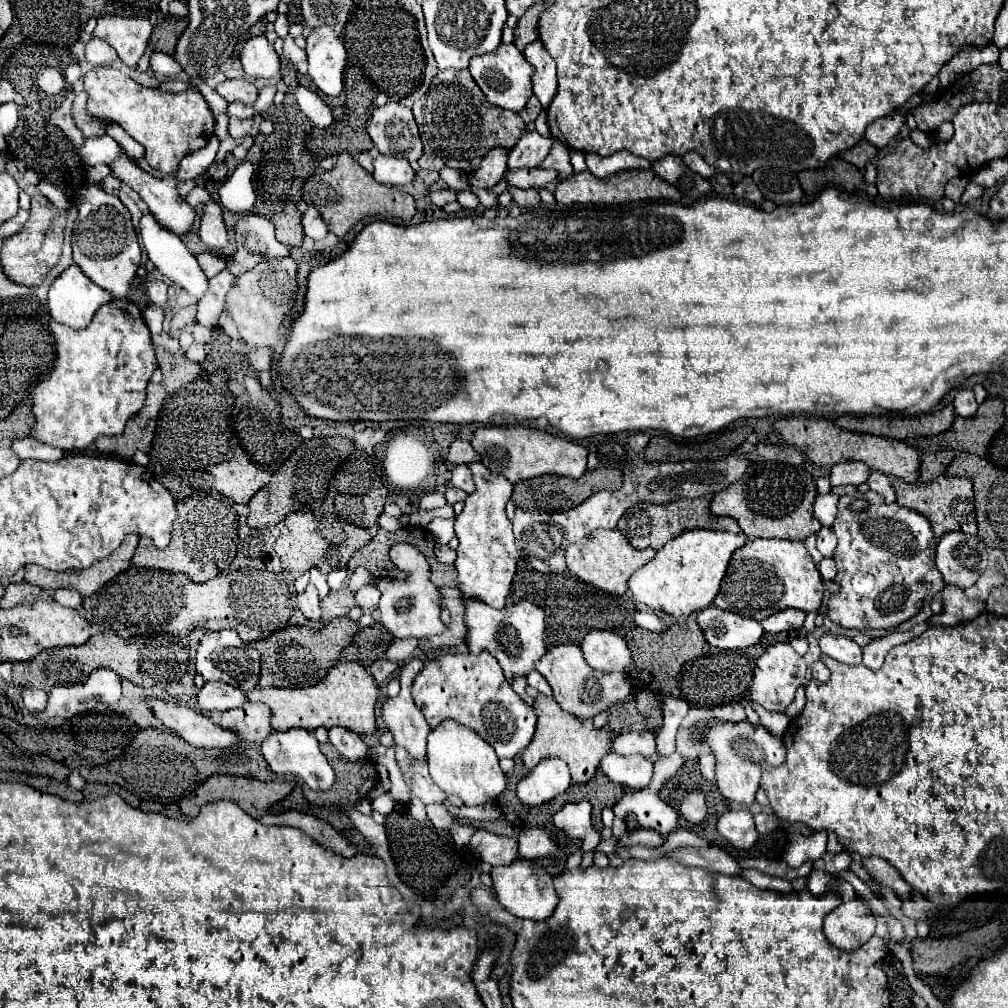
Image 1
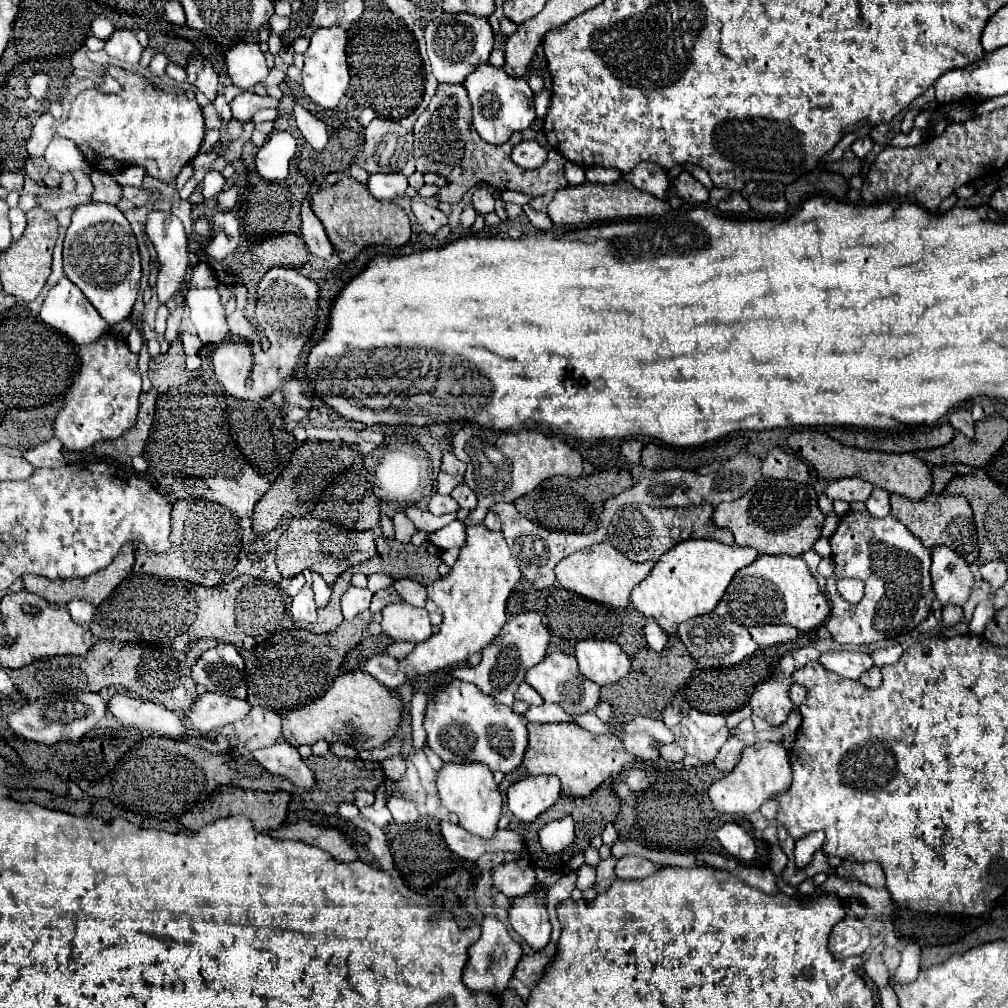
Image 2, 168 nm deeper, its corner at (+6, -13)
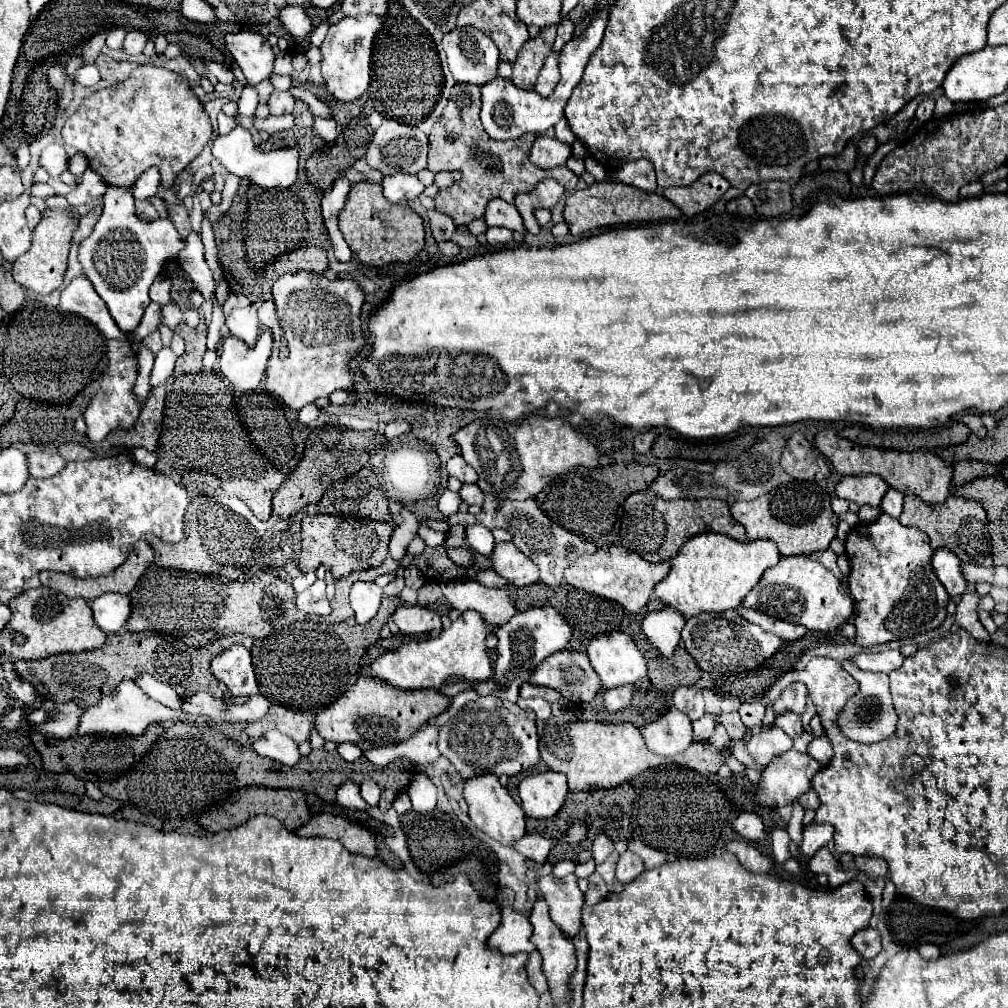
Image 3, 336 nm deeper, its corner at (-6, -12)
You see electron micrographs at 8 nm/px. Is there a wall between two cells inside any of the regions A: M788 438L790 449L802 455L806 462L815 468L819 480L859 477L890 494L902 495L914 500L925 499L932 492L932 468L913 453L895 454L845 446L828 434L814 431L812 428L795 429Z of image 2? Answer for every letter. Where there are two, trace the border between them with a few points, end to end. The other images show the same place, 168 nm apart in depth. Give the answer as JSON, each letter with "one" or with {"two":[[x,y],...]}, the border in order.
{"A":"one"}

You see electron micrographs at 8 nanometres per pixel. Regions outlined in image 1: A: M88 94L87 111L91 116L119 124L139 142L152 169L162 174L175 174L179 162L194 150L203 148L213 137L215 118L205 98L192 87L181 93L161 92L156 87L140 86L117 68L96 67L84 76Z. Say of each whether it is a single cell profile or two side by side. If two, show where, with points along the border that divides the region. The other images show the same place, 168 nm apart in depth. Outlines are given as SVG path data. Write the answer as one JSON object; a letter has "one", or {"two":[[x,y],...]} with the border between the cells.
{"A":"one"}

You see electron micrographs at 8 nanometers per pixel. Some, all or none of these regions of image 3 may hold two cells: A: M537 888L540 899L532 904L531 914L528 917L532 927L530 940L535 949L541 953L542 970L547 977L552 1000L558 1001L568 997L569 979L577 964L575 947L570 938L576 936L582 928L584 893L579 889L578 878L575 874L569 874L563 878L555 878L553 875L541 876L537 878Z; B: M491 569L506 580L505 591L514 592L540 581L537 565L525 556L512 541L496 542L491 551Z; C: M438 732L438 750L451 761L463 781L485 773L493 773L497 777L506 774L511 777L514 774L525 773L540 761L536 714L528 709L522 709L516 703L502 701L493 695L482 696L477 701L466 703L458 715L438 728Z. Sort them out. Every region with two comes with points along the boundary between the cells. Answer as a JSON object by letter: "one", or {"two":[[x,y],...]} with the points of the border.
{"A":{"two":[[540,898],[547,905],[550,919],[569,939]]},"B":"one","C":"one"}

